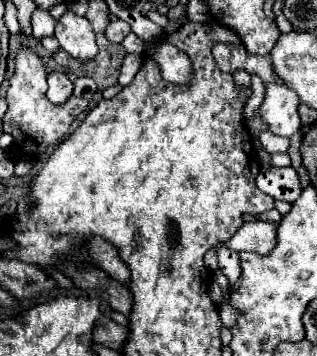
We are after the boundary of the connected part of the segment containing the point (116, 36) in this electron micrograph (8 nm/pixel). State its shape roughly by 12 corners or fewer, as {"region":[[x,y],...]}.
{"region":[[114,20],[106,28],[110,42],[122,42],[130,34],[130,24]]}

